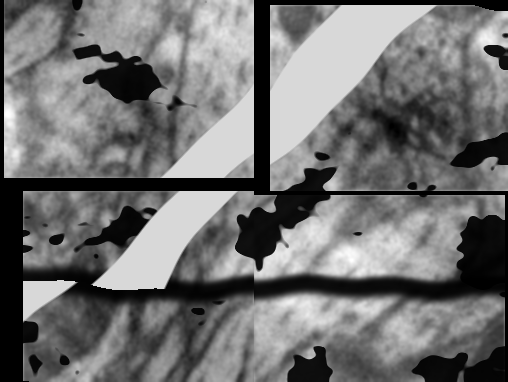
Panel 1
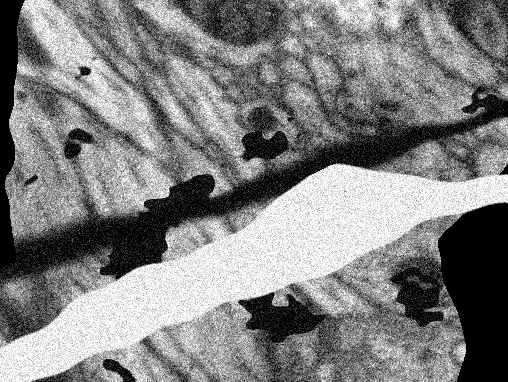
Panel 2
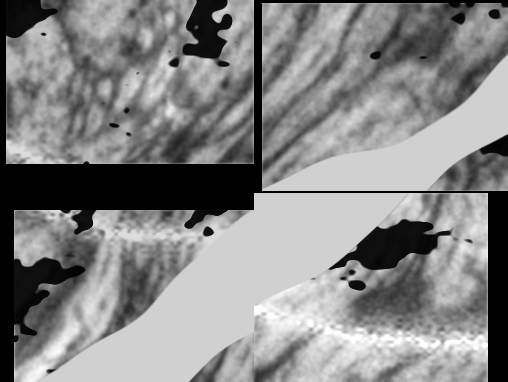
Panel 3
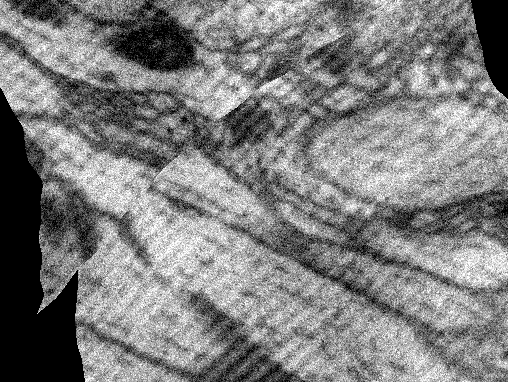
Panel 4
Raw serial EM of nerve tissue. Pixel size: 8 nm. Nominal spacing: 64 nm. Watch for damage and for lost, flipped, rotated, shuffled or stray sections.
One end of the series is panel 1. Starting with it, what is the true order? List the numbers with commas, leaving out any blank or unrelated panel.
1, 2, 3, 4

